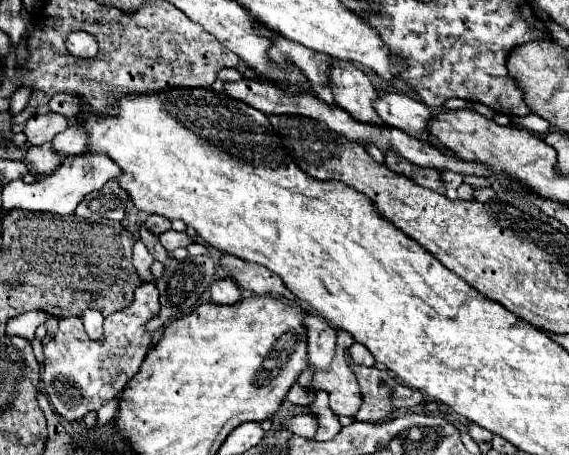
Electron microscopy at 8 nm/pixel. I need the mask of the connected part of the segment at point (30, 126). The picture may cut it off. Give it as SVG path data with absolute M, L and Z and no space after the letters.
M33 114L25 124L25 136L33 146L41 146L43 142L51 142L61 130L65 130L65 126L67 118L63 114Z

